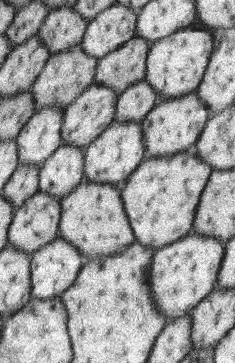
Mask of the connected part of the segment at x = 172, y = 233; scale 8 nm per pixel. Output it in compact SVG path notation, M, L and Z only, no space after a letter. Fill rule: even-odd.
M184 149L183 152L177 152L170 156L154 156L142 161L121 185L125 215L136 240L142 246L151 246L155 250L169 245L171 242L178 241L179 238L191 232L197 204L211 172L211 166L197 158L191 149Z

